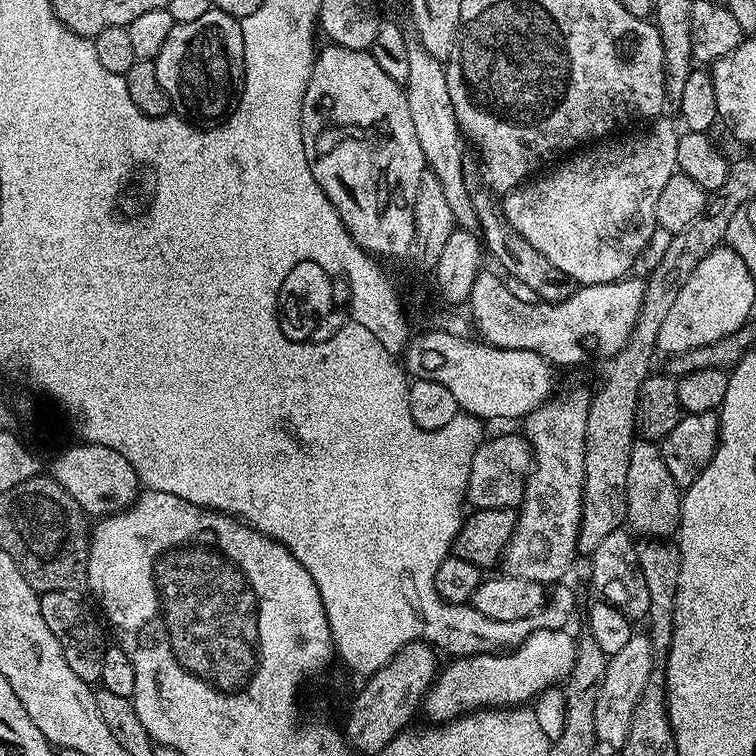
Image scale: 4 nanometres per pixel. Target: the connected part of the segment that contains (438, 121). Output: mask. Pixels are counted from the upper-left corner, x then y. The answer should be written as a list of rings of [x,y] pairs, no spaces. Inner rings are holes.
[[[408,38],[406,42],[406,59],[410,62],[410,74],[406,85],[408,101],[410,102],[410,118],[414,118],[414,134],[418,134],[418,146],[422,146],[427,171],[438,174],[438,182],[442,182],[442,190],[445,191],[446,198],[450,201],[450,210],[454,210],[457,225],[469,230],[475,229],[477,222],[476,211],[472,205],[472,193],[468,191],[464,181],[466,141],[456,121],[454,102],[450,102],[450,86],[448,85],[448,73],[445,65],[438,58],[434,58],[434,54],[430,54],[430,50],[426,50],[426,46],[422,46],[415,38]]]

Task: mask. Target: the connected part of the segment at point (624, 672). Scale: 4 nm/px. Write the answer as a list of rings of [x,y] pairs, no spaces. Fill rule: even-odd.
[[[646,634],[632,635],[630,642],[626,642],[618,654],[608,657],[604,681],[600,683],[598,706],[594,708],[594,734],[599,743],[614,746],[618,750],[624,747],[626,734],[630,734],[636,703],[653,679],[652,666],[656,661],[650,638]]]

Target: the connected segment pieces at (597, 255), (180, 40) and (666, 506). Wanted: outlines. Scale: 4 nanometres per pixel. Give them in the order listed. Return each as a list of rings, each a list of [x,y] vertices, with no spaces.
[[[657,119],[649,127],[653,127],[649,132],[640,132],[637,136],[624,136],[621,140],[608,138],[593,143],[568,158],[573,160],[565,164],[557,163],[553,172],[545,171],[519,184],[502,200],[504,216],[510,226],[524,236],[534,250],[544,252],[546,258],[550,258],[550,262],[554,262],[554,266],[558,266],[558,270],[576,281],[577,285],[609,284],[625,279],[633,271],[635,260],[641,256],[658,227],[658,194],[662,194],[662,186],[666,186],[667,180],[678,171],[676,159],[680,132],[677,121],[668,119]]]
[[[211,10],[194,22],[173,23],[154,63],[158,82],[172,100],[173,109],[184,107],[189,121],[215,125],[236,109],[244,91],[244,39],[240,20]]]
[[[635,441],[626,476],[627,527],[642,538],[669,539],[679,531],[682,500],[682,490],[671,477],[659,447],[653,441]]]

